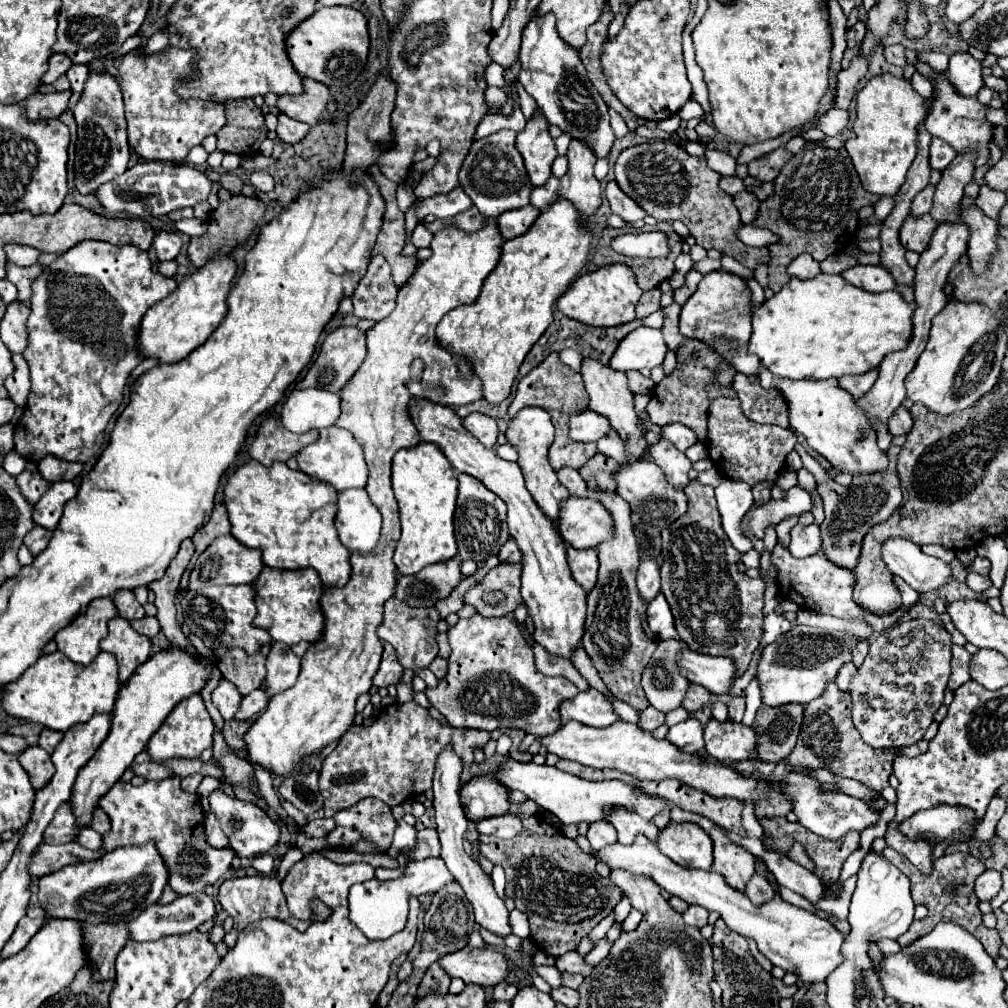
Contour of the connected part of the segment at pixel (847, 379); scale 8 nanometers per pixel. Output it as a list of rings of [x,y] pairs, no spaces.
[[[871,370],[867,374],[861,374],[861,376],[841,376],[839,378],[839,384],[841,388],[845,388],[855,400],[859,400],[865,392],[871,390],[871,386],[875,384],[877,380],[877,370]]]

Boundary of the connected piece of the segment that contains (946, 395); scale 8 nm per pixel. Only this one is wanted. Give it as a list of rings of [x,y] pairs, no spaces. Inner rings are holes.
[[[949,296],[945,308],[933,318],[927,348],[919,356],[913,372],[905,378],[907,398],[943,416],[961,412],[993,390],[999,380],[1005,352],[1007,340],[1001,320],[997,320],[985,304],[969,304]]]

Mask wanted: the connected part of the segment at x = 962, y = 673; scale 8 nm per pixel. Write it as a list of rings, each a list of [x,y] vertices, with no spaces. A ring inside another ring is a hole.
[[[953,646],[953,660],[951,660],[951,678],[947,688],[957,690],[961,684],[965,684],[969,676],[969,660],[971,654],[963,646]]]

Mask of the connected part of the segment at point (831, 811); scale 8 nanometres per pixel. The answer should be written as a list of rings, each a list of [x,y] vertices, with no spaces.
[[[789,774],[787,782],[785,782],[785,794],[789,794],[793,798],[793,812],[797,814],[799,822],[809,828],[811,832],[829,838],[829,840],[837,840],[841,836],[845,836],[849,830],[857,830],[863,832],[865,828],[873,826],[879,818],[877,812],[873,812],[863,800],[857,800],[853,796],[847,794],[833,794],[827,790],[821,790],[819,780],[815,780],[815,776],[801,776],[801,774]]]

